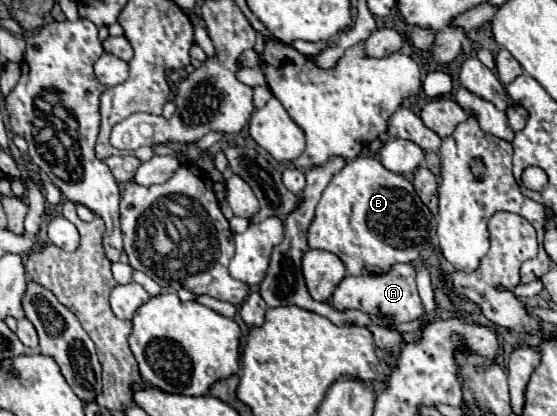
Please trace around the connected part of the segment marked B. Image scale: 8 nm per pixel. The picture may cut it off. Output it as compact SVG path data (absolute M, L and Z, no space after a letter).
M359 155L357 159L347 161L345 167L337 175L333 175L329 185L325 187L321 201L317 203L315 209L315 219L307 231L307 239L311 249L335 253L345 263L349 275L361 275L387 271L393 263L413 263L431 245L435 231L437 231L435 215L419 199L411 181L407 181L399 173L385 169L379 159Z

